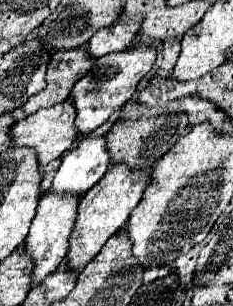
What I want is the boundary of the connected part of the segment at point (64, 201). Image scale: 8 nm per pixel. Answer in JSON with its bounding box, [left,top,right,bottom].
[26,193,82,285]

